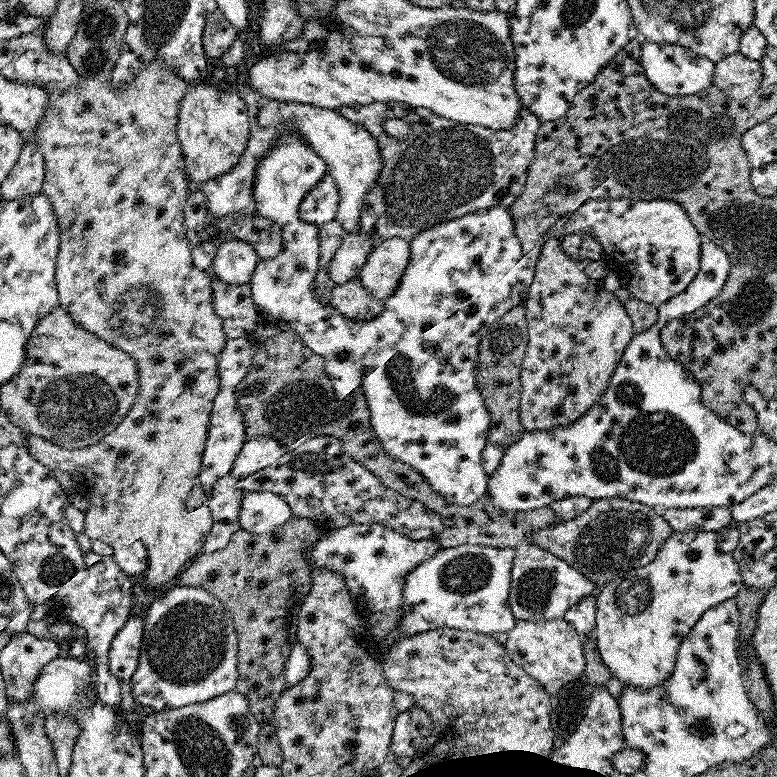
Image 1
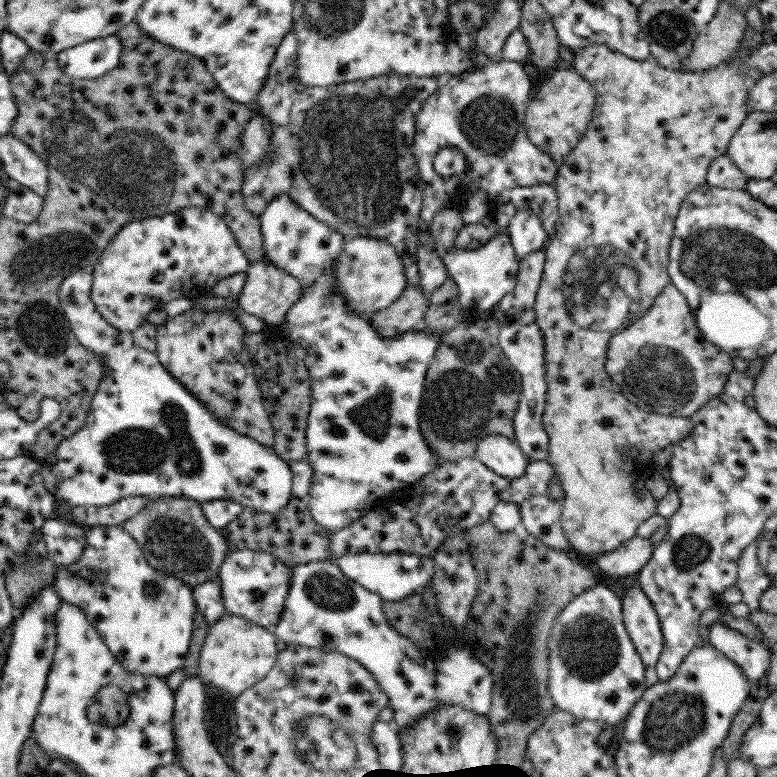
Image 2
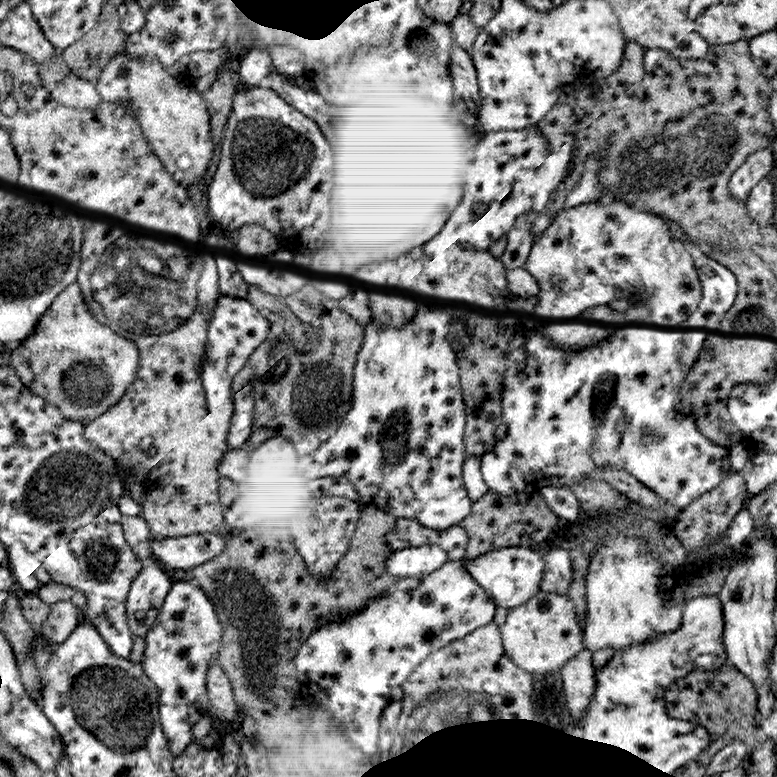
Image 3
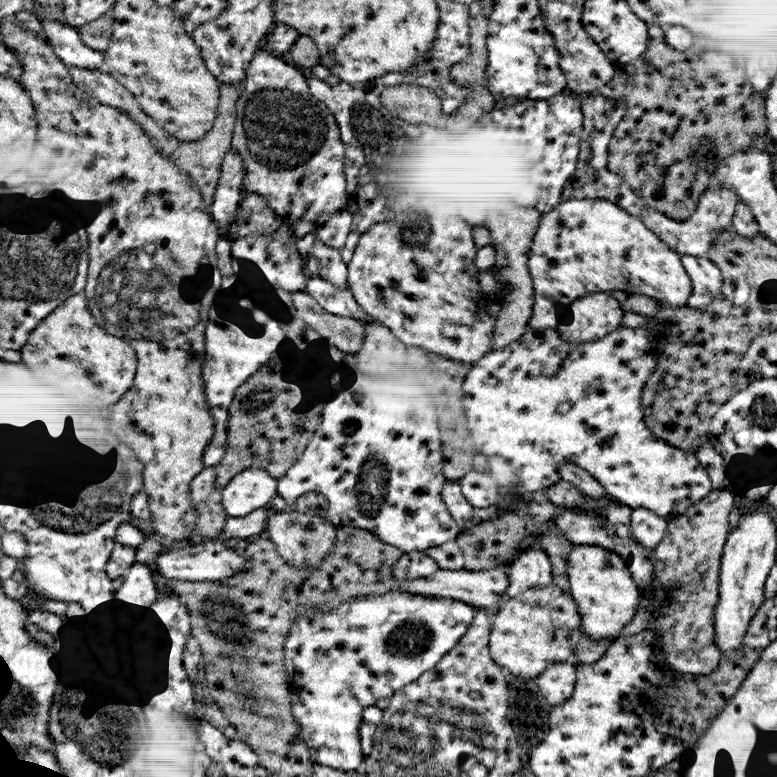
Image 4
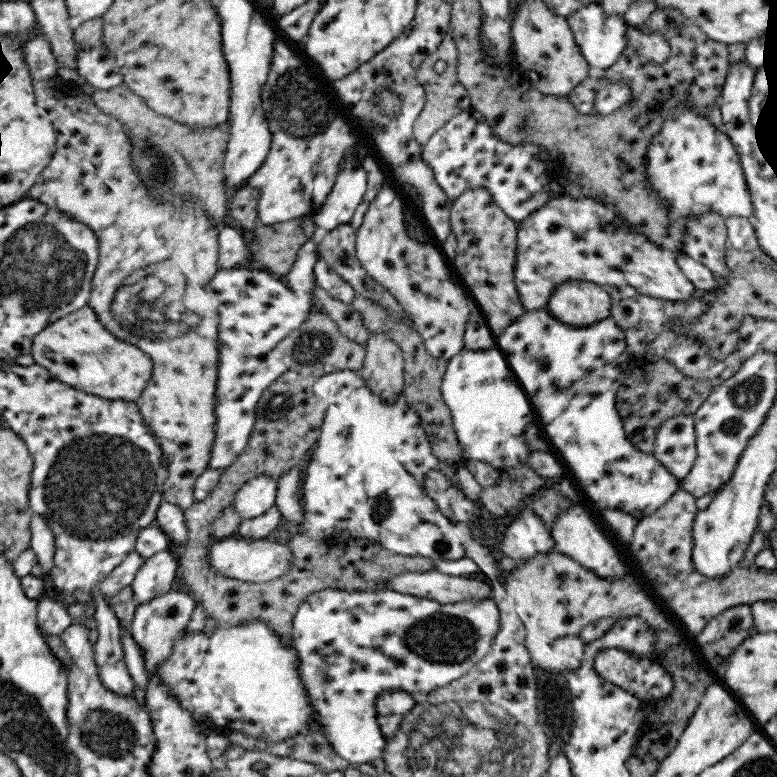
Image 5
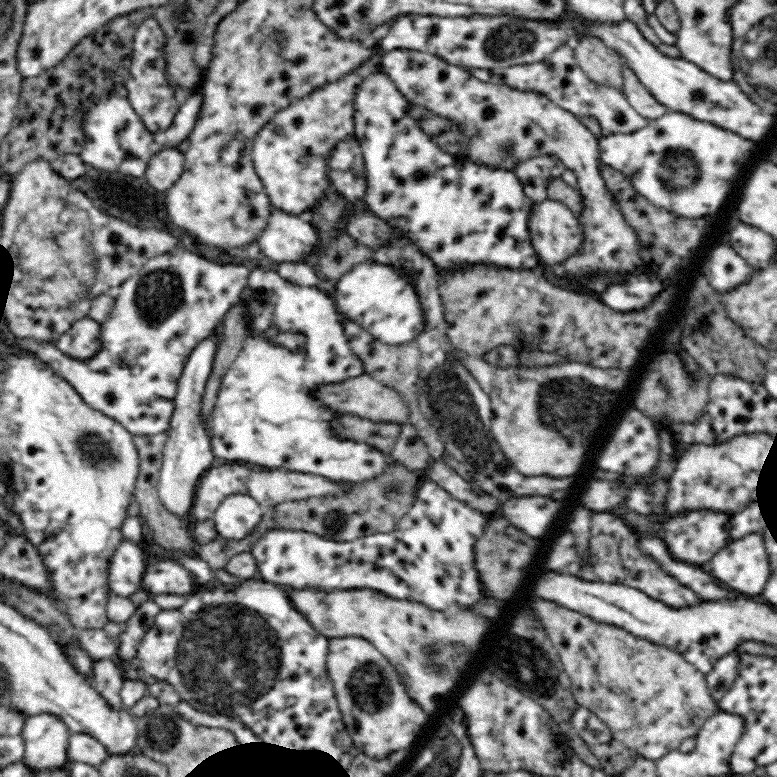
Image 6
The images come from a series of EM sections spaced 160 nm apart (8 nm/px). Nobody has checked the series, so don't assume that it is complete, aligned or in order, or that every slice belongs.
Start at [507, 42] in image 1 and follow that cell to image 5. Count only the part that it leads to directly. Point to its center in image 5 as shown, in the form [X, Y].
[350, 28]

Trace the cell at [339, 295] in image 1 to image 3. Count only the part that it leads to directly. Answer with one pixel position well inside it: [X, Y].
[392, 306]

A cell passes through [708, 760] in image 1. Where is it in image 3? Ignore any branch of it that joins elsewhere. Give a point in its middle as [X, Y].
[626, 733]

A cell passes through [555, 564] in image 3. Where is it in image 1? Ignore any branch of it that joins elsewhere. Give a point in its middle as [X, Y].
[582, 617]

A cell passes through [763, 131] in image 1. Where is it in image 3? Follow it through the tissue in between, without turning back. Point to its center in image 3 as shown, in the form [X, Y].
[758, 164]

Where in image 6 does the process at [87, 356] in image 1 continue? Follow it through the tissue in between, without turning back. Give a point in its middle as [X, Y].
[381, 714]

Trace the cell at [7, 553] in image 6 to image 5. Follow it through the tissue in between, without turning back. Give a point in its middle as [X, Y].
[110, 656]

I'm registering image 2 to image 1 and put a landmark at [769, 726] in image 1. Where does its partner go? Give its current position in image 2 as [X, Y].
[6, 731]

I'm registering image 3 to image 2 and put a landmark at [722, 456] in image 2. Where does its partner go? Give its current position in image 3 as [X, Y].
[35, 470]

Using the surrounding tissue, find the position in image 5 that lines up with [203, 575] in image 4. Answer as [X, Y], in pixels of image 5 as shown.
[219, 570]

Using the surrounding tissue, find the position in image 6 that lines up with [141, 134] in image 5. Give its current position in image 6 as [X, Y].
[544, 675]

